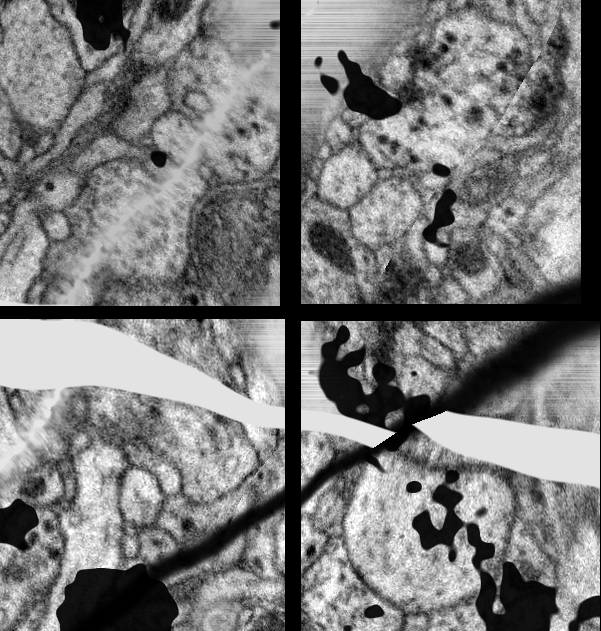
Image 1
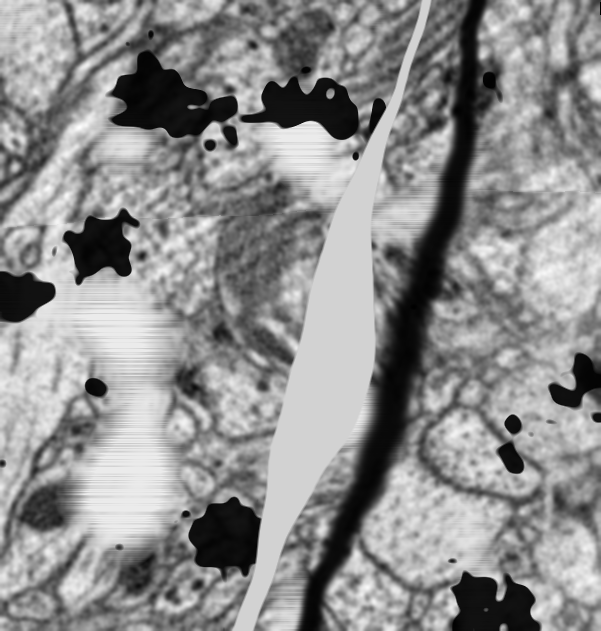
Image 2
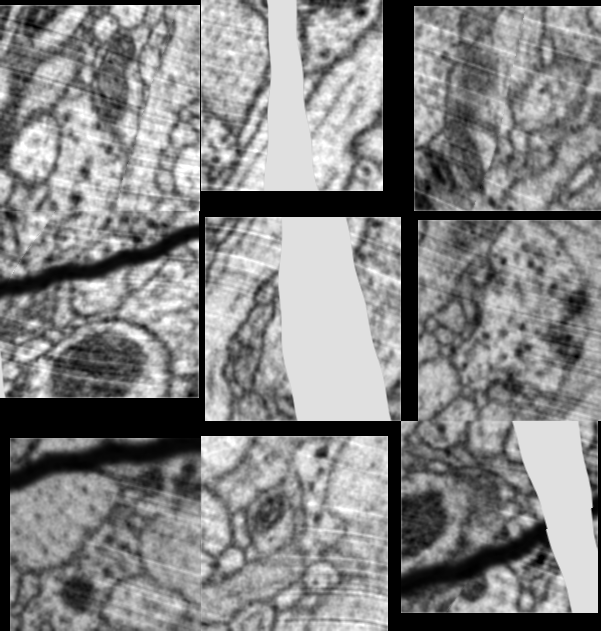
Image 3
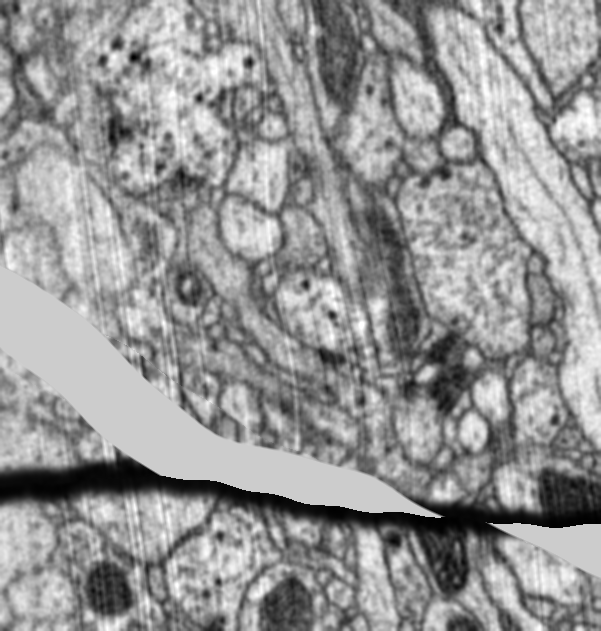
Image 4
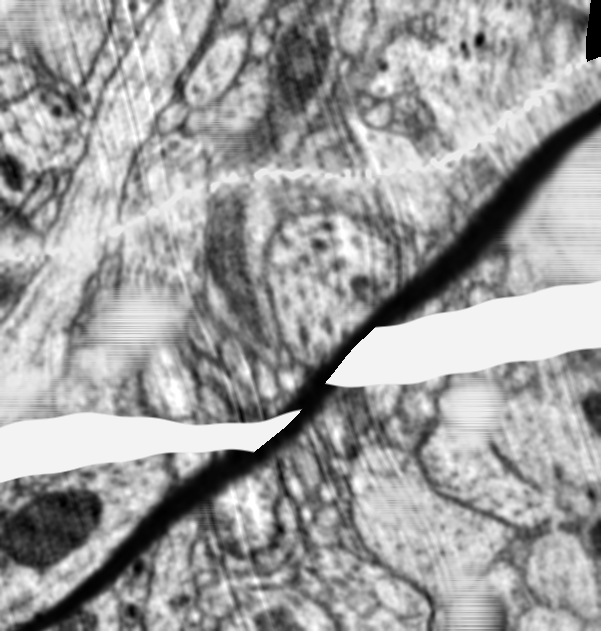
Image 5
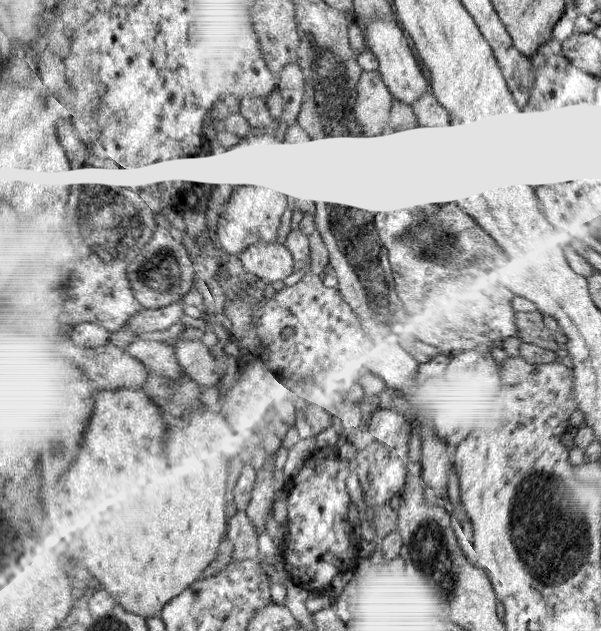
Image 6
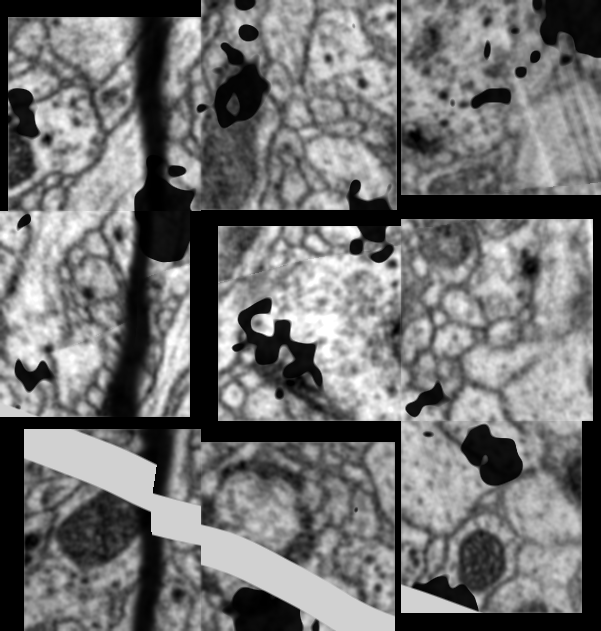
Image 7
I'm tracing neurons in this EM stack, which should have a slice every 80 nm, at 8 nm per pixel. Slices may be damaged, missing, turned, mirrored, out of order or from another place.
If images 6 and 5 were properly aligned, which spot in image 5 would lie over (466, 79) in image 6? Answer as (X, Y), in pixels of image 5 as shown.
(142, 88)

